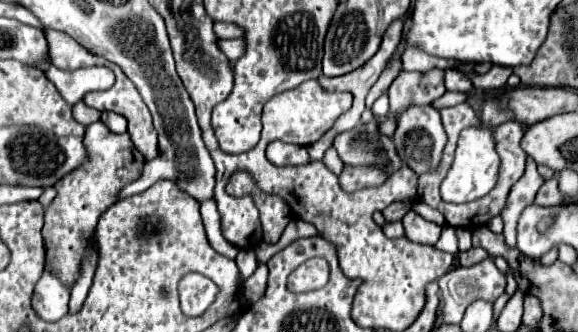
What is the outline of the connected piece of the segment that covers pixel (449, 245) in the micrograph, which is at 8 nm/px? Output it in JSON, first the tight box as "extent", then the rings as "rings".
{"extent":[435,225,459,255],"rings":[[[445,225],[443,227],[443,233],[441,233],[441,239],[437,241],[435,247],[441,249],[441,251],[447,251],[451,255],[457,255],[459,249],[457,249],[457,233],[455,233],[455,227]]]}

